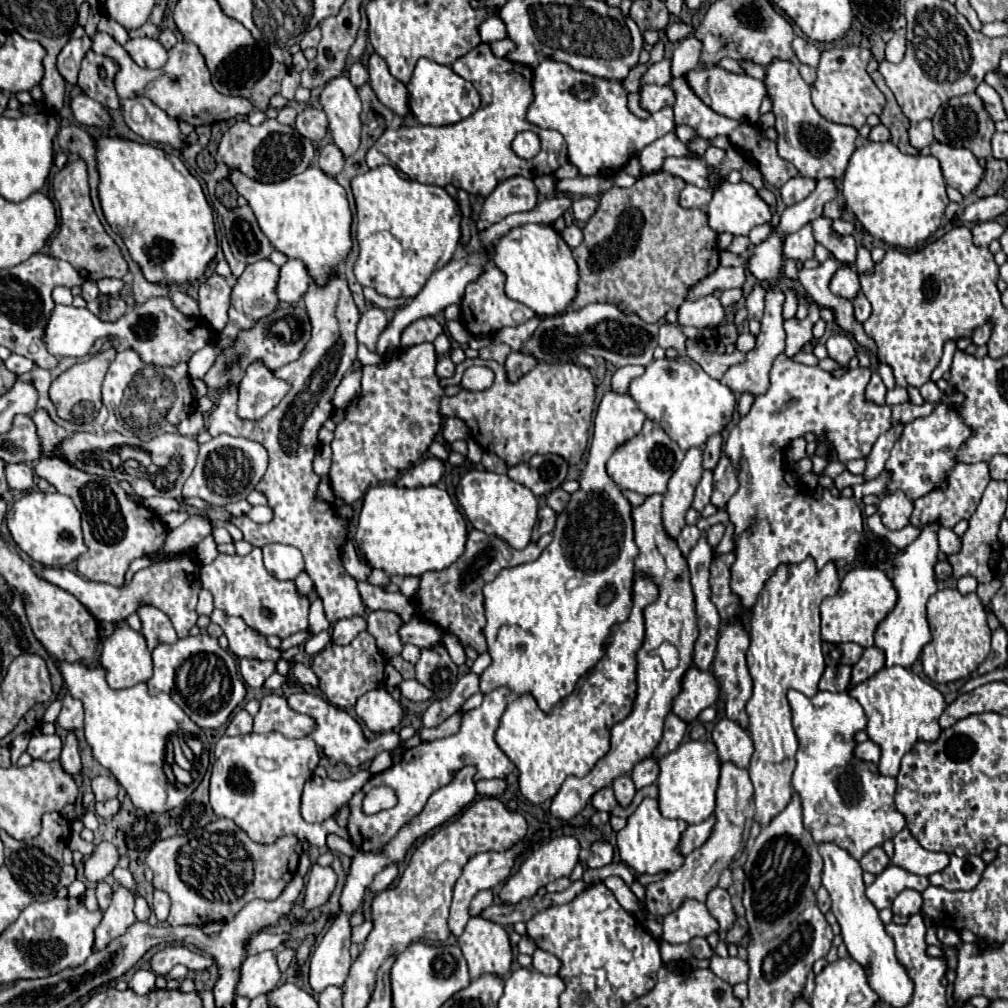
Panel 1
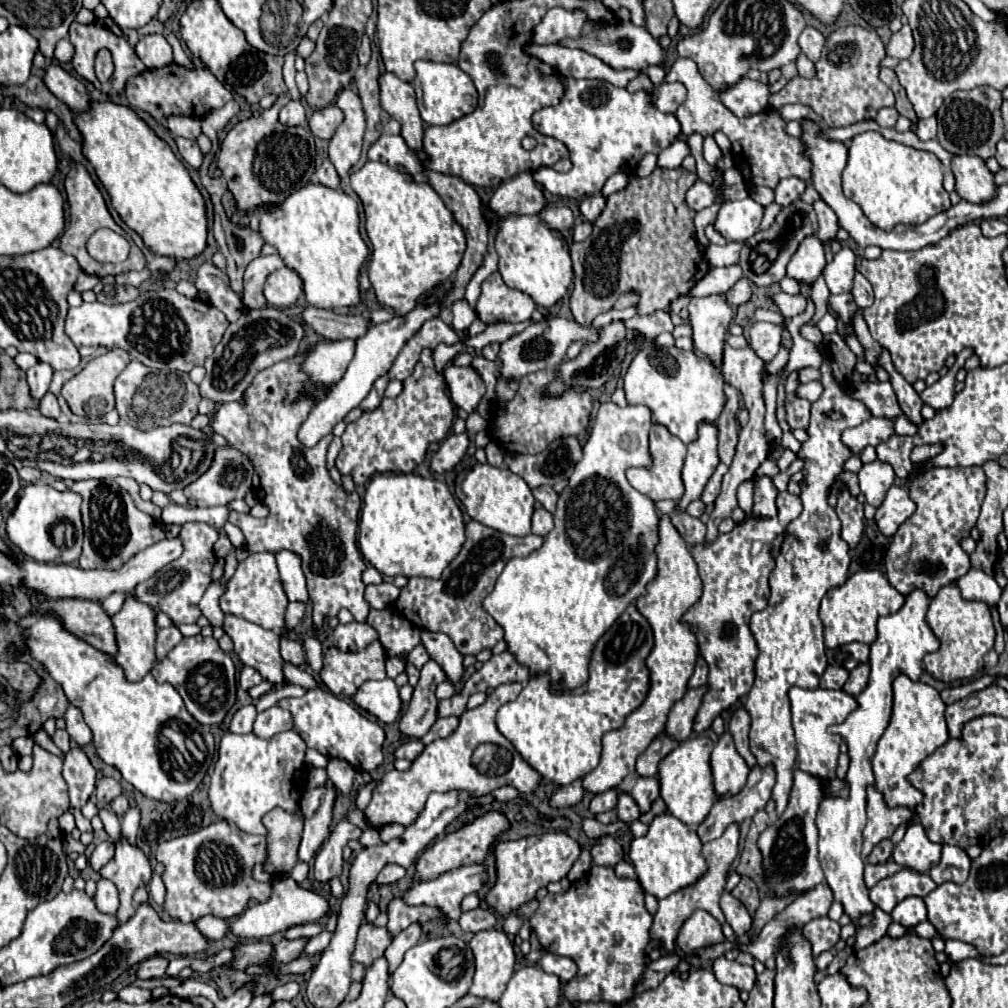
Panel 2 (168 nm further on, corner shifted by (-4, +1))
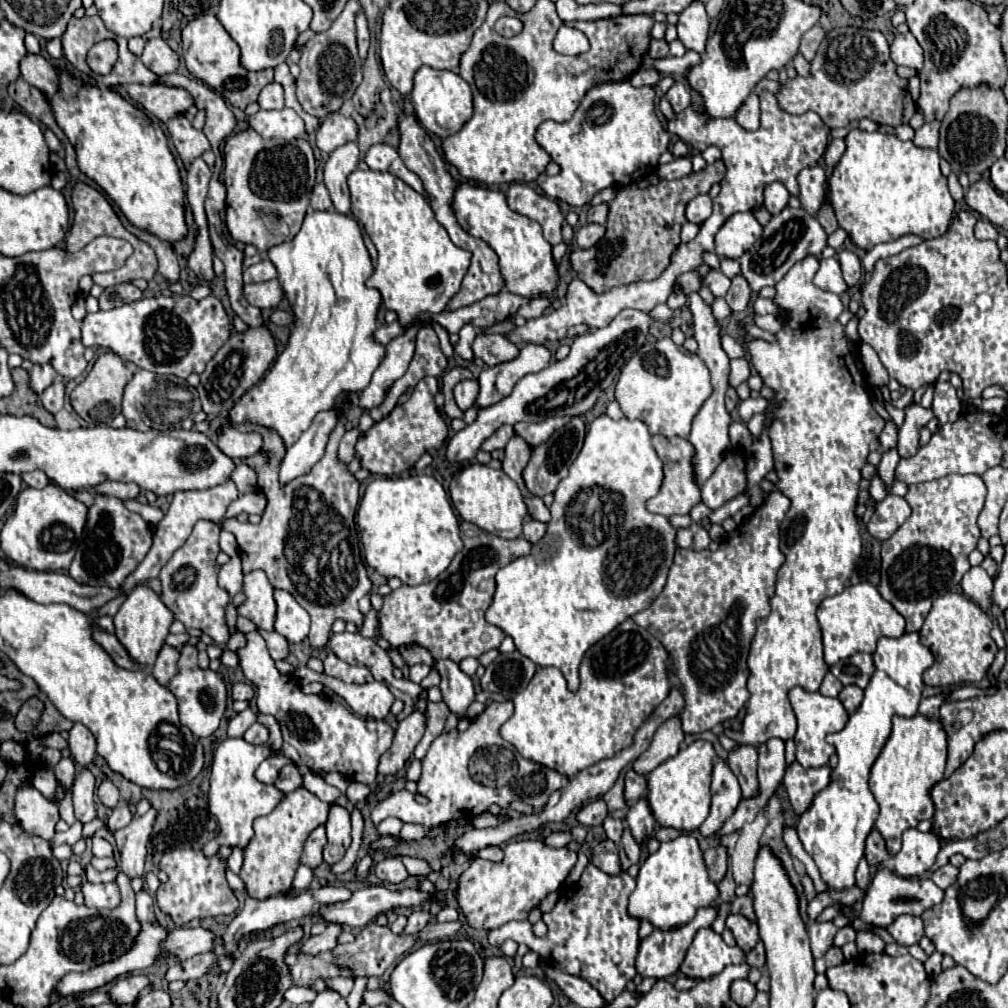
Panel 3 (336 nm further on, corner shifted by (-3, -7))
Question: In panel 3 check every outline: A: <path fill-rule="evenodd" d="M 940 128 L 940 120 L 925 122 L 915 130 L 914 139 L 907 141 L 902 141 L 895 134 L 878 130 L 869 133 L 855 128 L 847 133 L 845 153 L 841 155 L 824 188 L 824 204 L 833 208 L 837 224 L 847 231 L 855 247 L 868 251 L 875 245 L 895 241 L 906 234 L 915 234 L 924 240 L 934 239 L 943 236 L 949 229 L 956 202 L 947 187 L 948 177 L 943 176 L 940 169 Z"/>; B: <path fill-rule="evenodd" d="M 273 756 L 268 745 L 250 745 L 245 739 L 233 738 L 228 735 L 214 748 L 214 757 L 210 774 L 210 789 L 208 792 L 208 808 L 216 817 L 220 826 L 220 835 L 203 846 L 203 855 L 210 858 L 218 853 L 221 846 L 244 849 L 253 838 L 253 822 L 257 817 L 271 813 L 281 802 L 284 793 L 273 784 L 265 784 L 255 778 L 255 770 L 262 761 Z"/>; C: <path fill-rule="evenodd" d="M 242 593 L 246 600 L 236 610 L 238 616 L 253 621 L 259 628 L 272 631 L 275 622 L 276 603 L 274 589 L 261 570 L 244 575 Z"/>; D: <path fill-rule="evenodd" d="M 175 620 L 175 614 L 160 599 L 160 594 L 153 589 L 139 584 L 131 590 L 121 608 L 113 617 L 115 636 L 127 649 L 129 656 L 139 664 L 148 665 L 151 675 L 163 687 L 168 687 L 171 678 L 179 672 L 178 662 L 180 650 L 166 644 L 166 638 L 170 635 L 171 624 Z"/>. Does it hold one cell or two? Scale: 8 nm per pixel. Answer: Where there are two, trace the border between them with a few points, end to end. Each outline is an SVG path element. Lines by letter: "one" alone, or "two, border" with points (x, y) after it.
A: two, border (912, 142), (921, 147), (935, 148), (937, 150)
B: one
C: one
D: two, border (166, 644), (158, 652), (152, 667), (149, 669)

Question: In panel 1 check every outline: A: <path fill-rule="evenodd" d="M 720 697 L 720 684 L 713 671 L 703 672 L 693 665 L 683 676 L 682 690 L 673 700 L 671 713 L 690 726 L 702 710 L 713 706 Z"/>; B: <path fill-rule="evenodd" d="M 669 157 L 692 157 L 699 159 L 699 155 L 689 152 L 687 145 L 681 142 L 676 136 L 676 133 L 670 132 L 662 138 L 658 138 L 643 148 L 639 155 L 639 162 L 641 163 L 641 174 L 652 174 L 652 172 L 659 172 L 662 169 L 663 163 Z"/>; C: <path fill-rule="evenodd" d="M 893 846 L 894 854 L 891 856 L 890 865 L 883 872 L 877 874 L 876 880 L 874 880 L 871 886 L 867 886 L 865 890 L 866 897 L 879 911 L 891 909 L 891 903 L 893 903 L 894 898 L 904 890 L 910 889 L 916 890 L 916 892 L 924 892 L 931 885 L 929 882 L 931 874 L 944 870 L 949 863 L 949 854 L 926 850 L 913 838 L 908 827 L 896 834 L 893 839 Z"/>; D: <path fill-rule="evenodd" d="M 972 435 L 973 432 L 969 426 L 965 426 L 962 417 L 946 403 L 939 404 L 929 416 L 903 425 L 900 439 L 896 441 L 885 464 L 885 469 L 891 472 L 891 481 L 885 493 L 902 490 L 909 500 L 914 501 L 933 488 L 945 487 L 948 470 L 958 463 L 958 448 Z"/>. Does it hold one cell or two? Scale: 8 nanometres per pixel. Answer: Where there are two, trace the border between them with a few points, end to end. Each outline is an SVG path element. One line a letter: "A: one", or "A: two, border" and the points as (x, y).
A: one
B: one
C: two, border (891, 863), (893, 862), (903, 867), (909, 873), (928, 877)
D: one

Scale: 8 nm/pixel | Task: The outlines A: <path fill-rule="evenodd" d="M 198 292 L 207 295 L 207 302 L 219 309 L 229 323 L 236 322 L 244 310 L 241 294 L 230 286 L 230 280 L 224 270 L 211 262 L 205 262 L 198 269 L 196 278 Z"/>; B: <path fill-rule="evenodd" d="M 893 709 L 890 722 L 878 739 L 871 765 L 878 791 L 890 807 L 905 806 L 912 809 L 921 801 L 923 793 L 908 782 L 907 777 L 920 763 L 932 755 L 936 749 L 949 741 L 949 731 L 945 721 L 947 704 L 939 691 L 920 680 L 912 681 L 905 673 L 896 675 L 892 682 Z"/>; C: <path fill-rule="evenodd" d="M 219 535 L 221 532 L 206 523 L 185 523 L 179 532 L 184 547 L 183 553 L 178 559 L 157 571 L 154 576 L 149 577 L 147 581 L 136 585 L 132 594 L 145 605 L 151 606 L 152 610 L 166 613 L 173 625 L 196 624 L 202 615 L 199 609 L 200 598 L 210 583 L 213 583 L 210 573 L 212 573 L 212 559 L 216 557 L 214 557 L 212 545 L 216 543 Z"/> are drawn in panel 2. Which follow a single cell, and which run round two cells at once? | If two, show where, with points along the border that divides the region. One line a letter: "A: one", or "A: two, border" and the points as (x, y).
A: one
B: one
C: one

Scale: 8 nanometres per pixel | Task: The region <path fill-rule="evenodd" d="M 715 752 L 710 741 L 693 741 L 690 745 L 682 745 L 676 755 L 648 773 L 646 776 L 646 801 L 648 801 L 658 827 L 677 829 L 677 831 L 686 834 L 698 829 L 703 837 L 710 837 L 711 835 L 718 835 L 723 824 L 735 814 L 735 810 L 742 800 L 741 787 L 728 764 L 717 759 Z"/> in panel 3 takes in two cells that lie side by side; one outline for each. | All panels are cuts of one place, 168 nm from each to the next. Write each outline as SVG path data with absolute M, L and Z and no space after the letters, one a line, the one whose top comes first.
M693 741L690 745L682 745L676 755L648 773L646 801L658 827L677 829L686 834L701 827L711 806L712 769L717 760L715 752L710 741Z
M721 759L714 762L710 793L712 800L709 815L698 829L703 837L718 835L723 824L735 814L735 810L742 800L737 777L733 775L728 764Z

